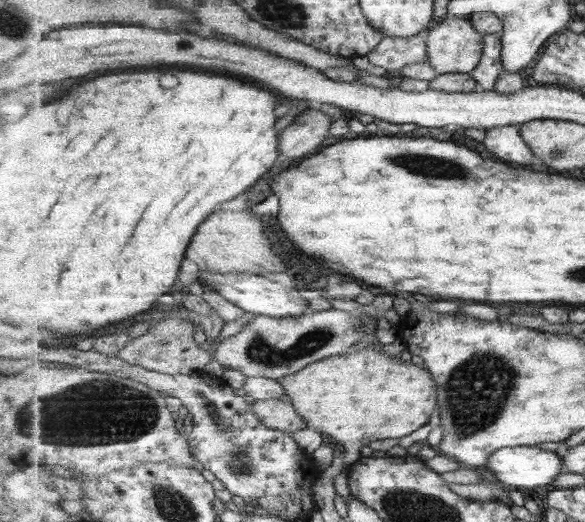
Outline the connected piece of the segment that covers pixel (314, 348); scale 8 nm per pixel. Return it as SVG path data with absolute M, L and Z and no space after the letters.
M328 308L323 311L316 309L305 312L299 316L273 317L267 315L254 315L236 335L222 339L214 358L223 366L239 370L245 377L265 377L280 379L287 375L303 371L305 367L319 360L328 359L337 355L348 355L352 343L362 338L362 329L353 325L353 318L349 312Z

